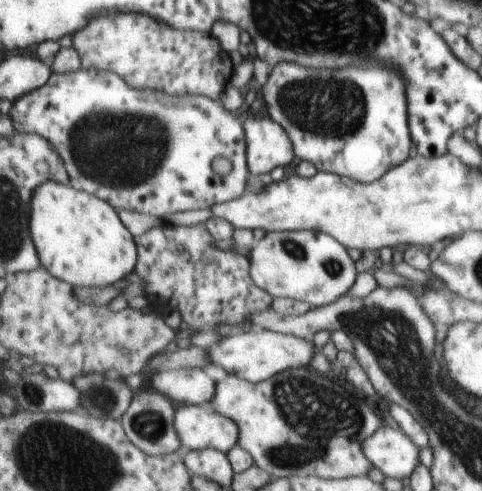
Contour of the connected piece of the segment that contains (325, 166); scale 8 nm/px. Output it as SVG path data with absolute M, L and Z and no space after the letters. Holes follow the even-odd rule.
M283 62L273 70L269 82L265 84L265 114L282 124L290 133L295 154L301 160L312 162L321 172L347 176L359 182L373 182L389 168L401 164L409 156L407 152L413 143L409 142L410 136L407 134L410 132L408 114L405 114L408 98L403 94L408 88L403 88L399 80L401 74L399 68L393 72L391 68L379 68L375 64L351 64L343 72L333 72L307 70L293 62ZM343 142L347 142L351 150L343 150Z

